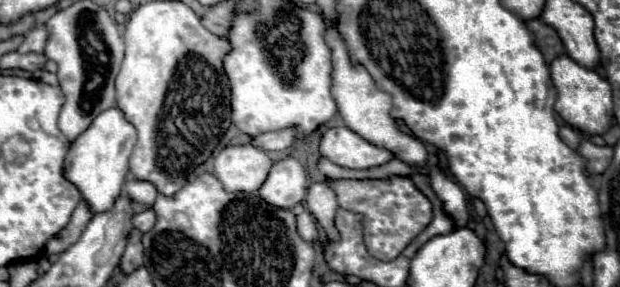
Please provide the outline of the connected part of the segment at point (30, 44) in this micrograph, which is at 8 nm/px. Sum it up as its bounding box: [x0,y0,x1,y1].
[17,26,47,52]

